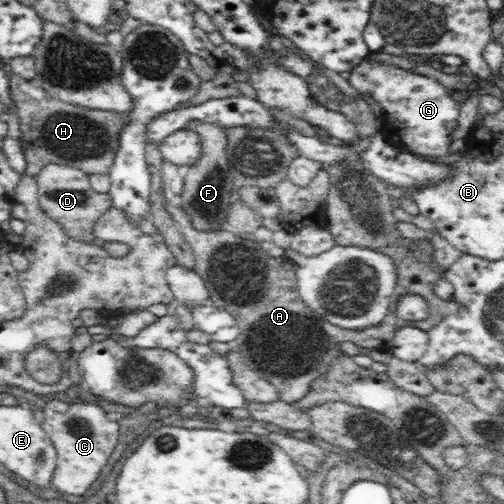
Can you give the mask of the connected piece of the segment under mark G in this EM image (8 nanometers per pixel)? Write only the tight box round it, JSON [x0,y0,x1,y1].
[348,57,461,158]

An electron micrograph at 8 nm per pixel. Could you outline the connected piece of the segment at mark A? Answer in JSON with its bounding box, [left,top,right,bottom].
[165,199,412,402]

